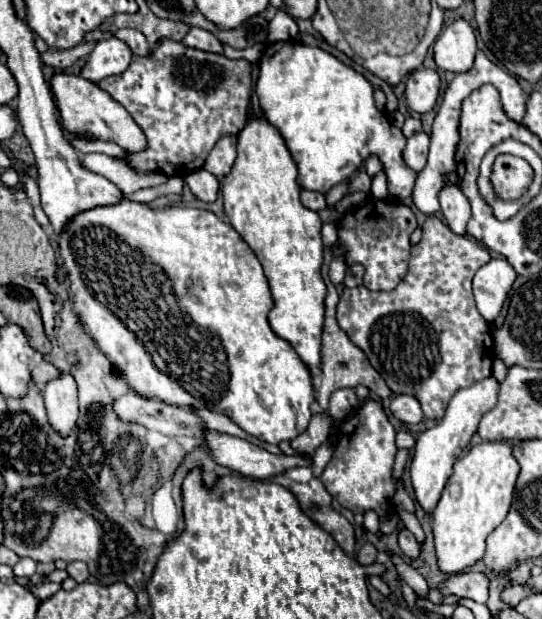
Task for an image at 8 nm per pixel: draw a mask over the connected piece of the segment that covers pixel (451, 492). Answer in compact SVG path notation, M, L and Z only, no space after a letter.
M510 441L480 443L470 447L460 459L456 459L454 471L448 477L440 501L432 511L436 557L442 573L460 573L482 559L486 537L508 515L516 477L520 473L520 465L512 449L514 445Z

